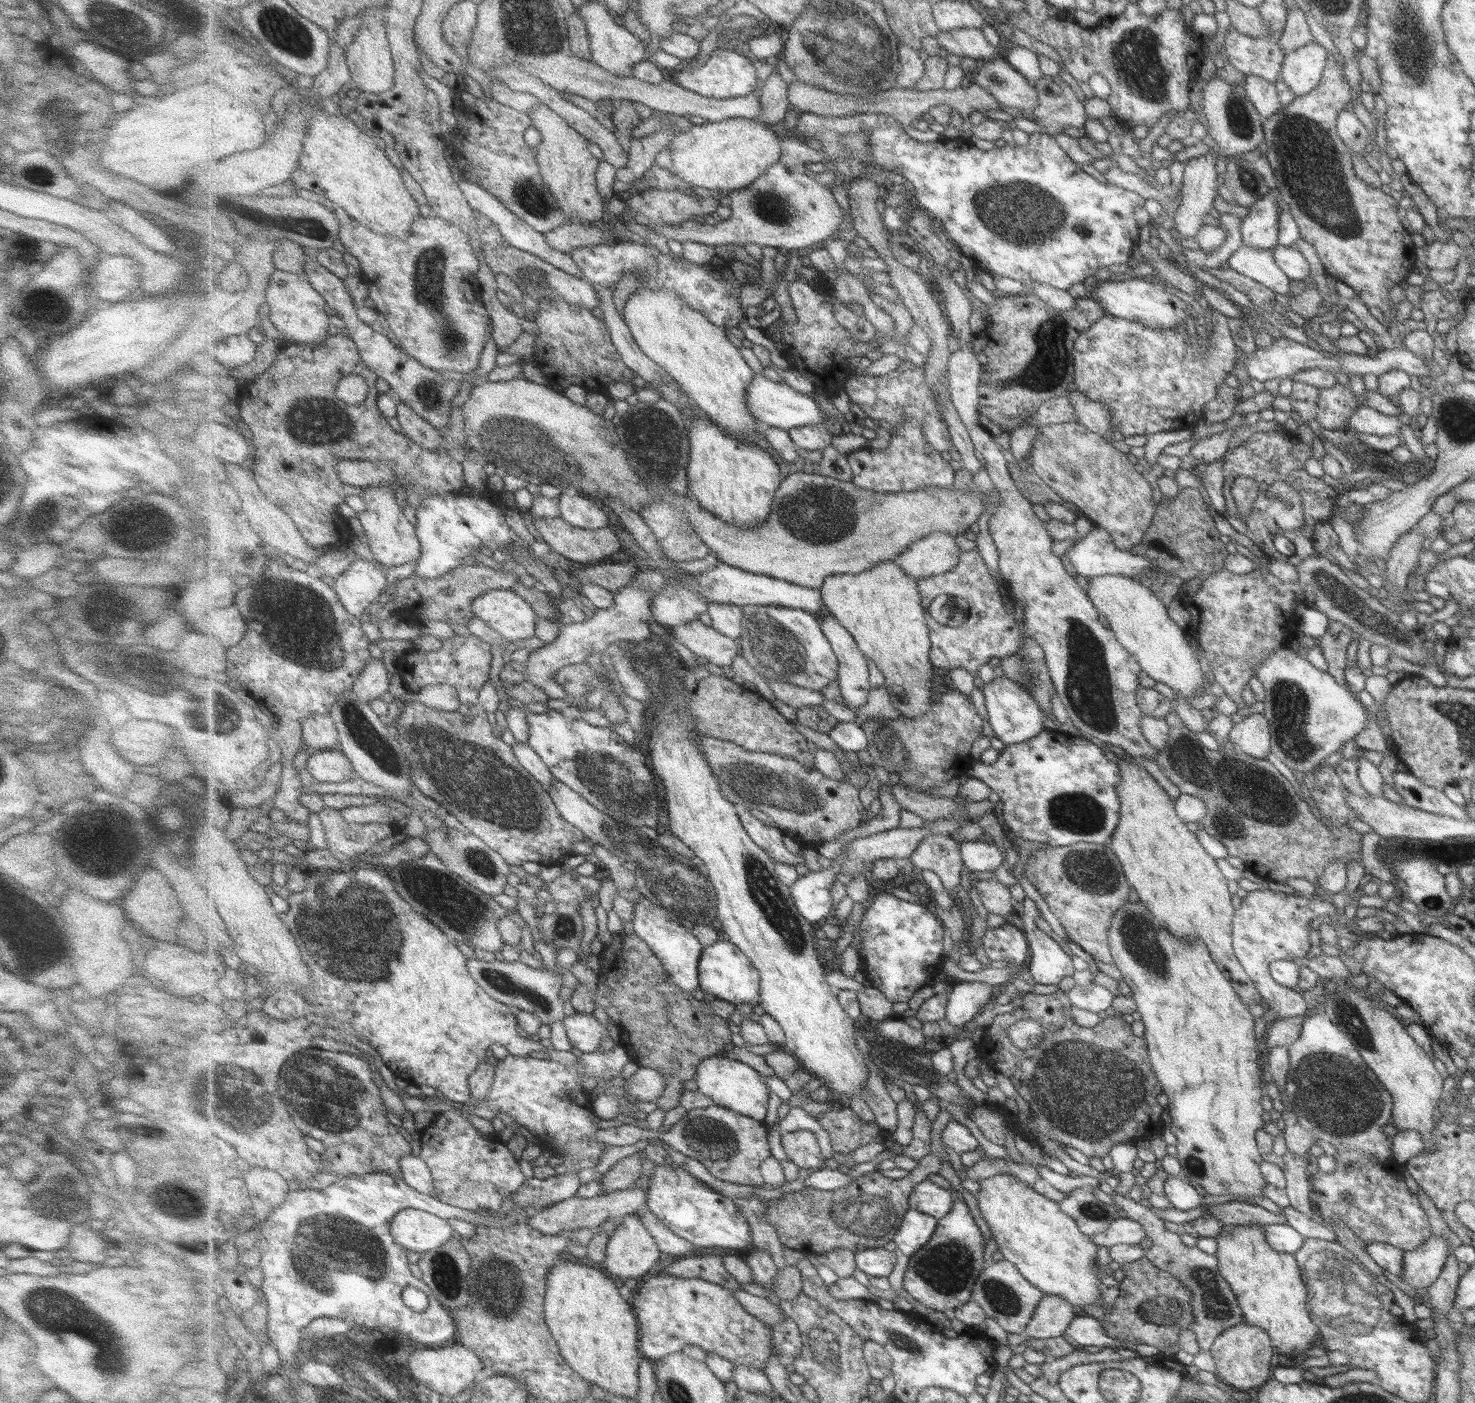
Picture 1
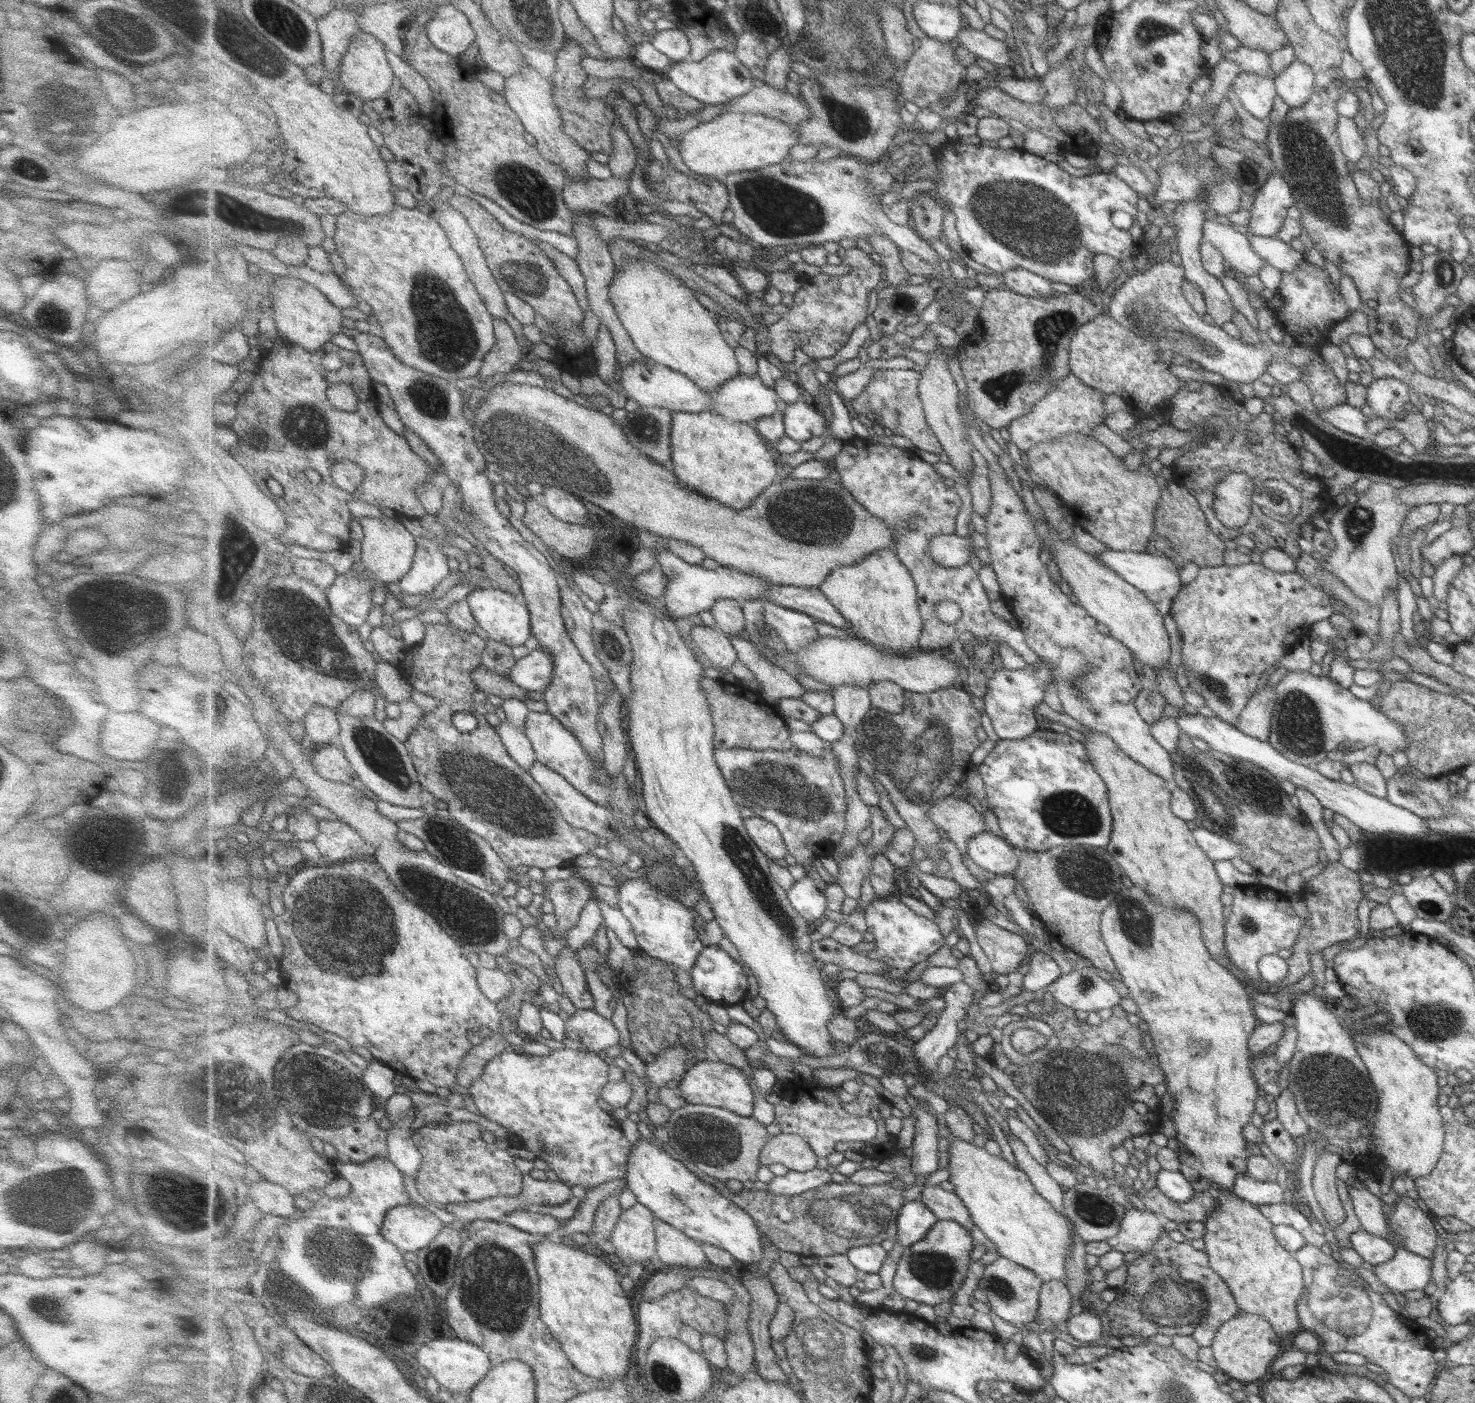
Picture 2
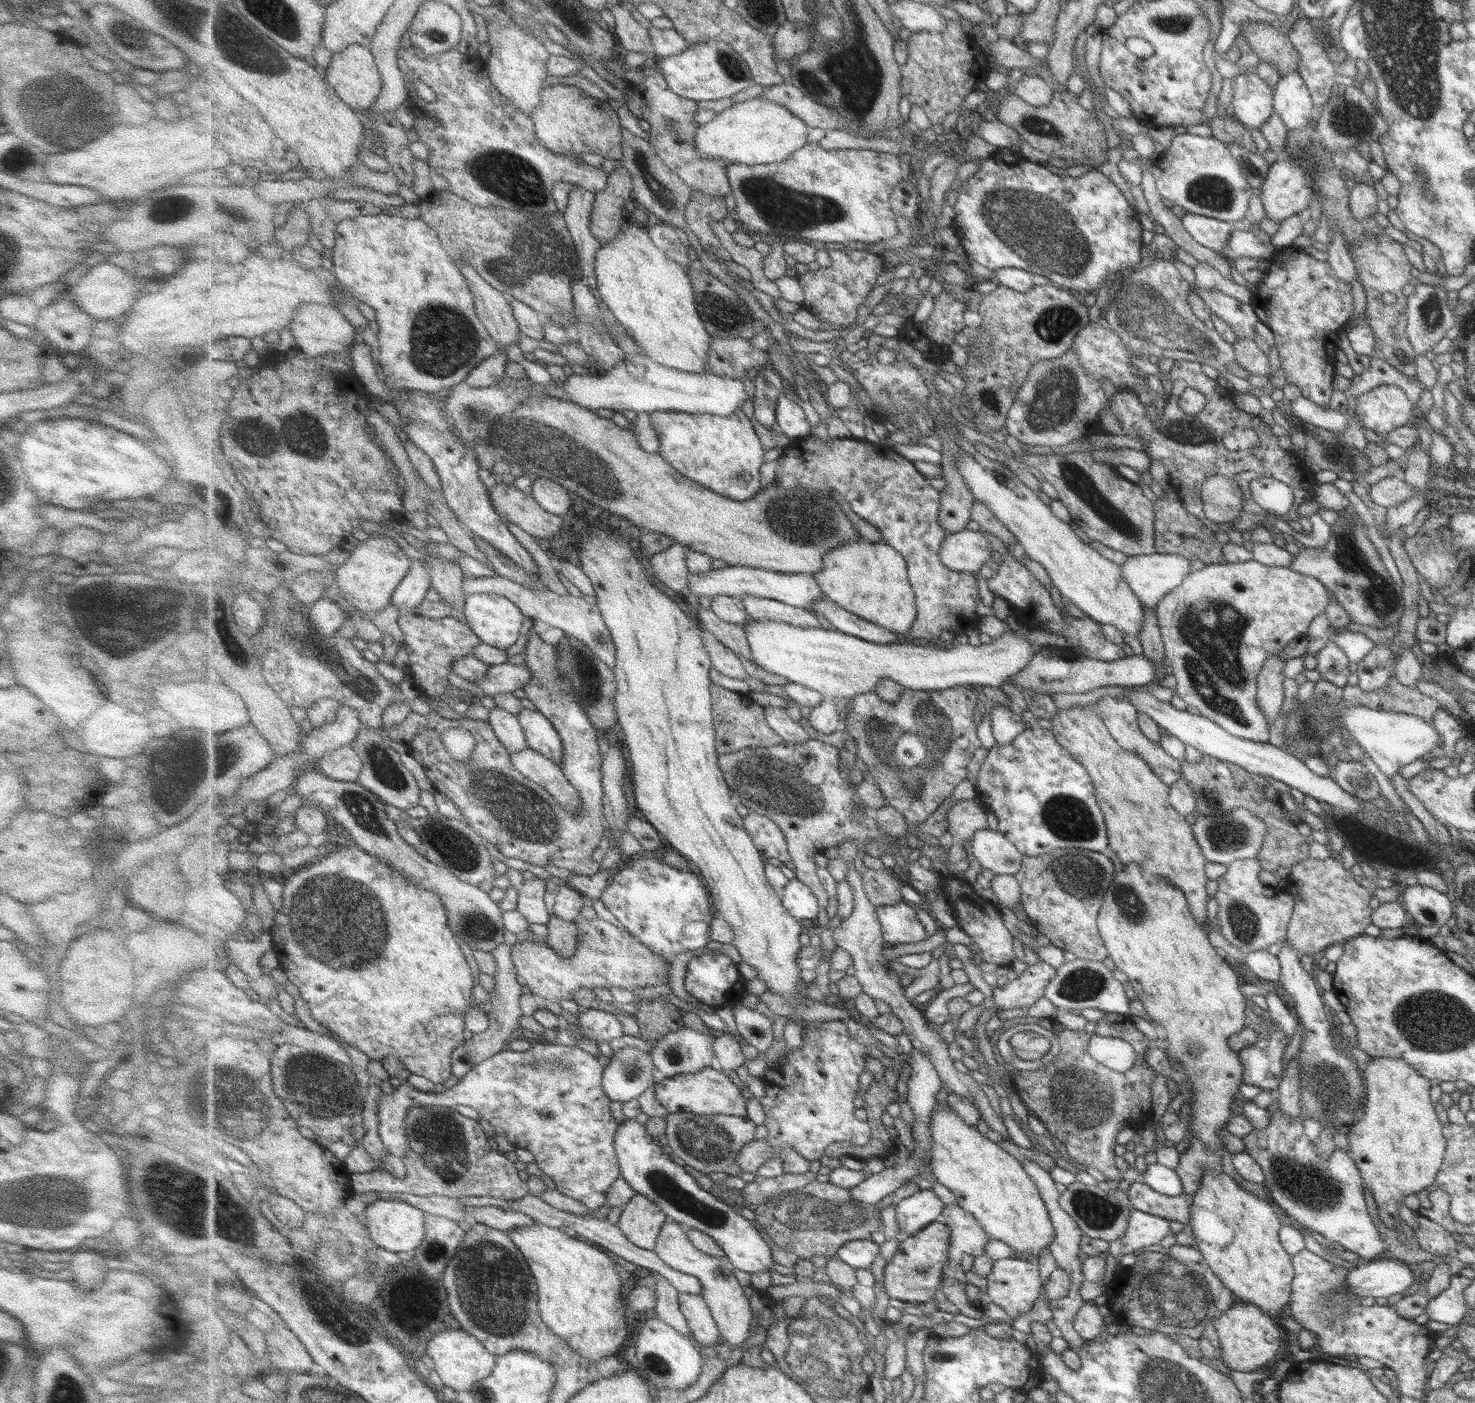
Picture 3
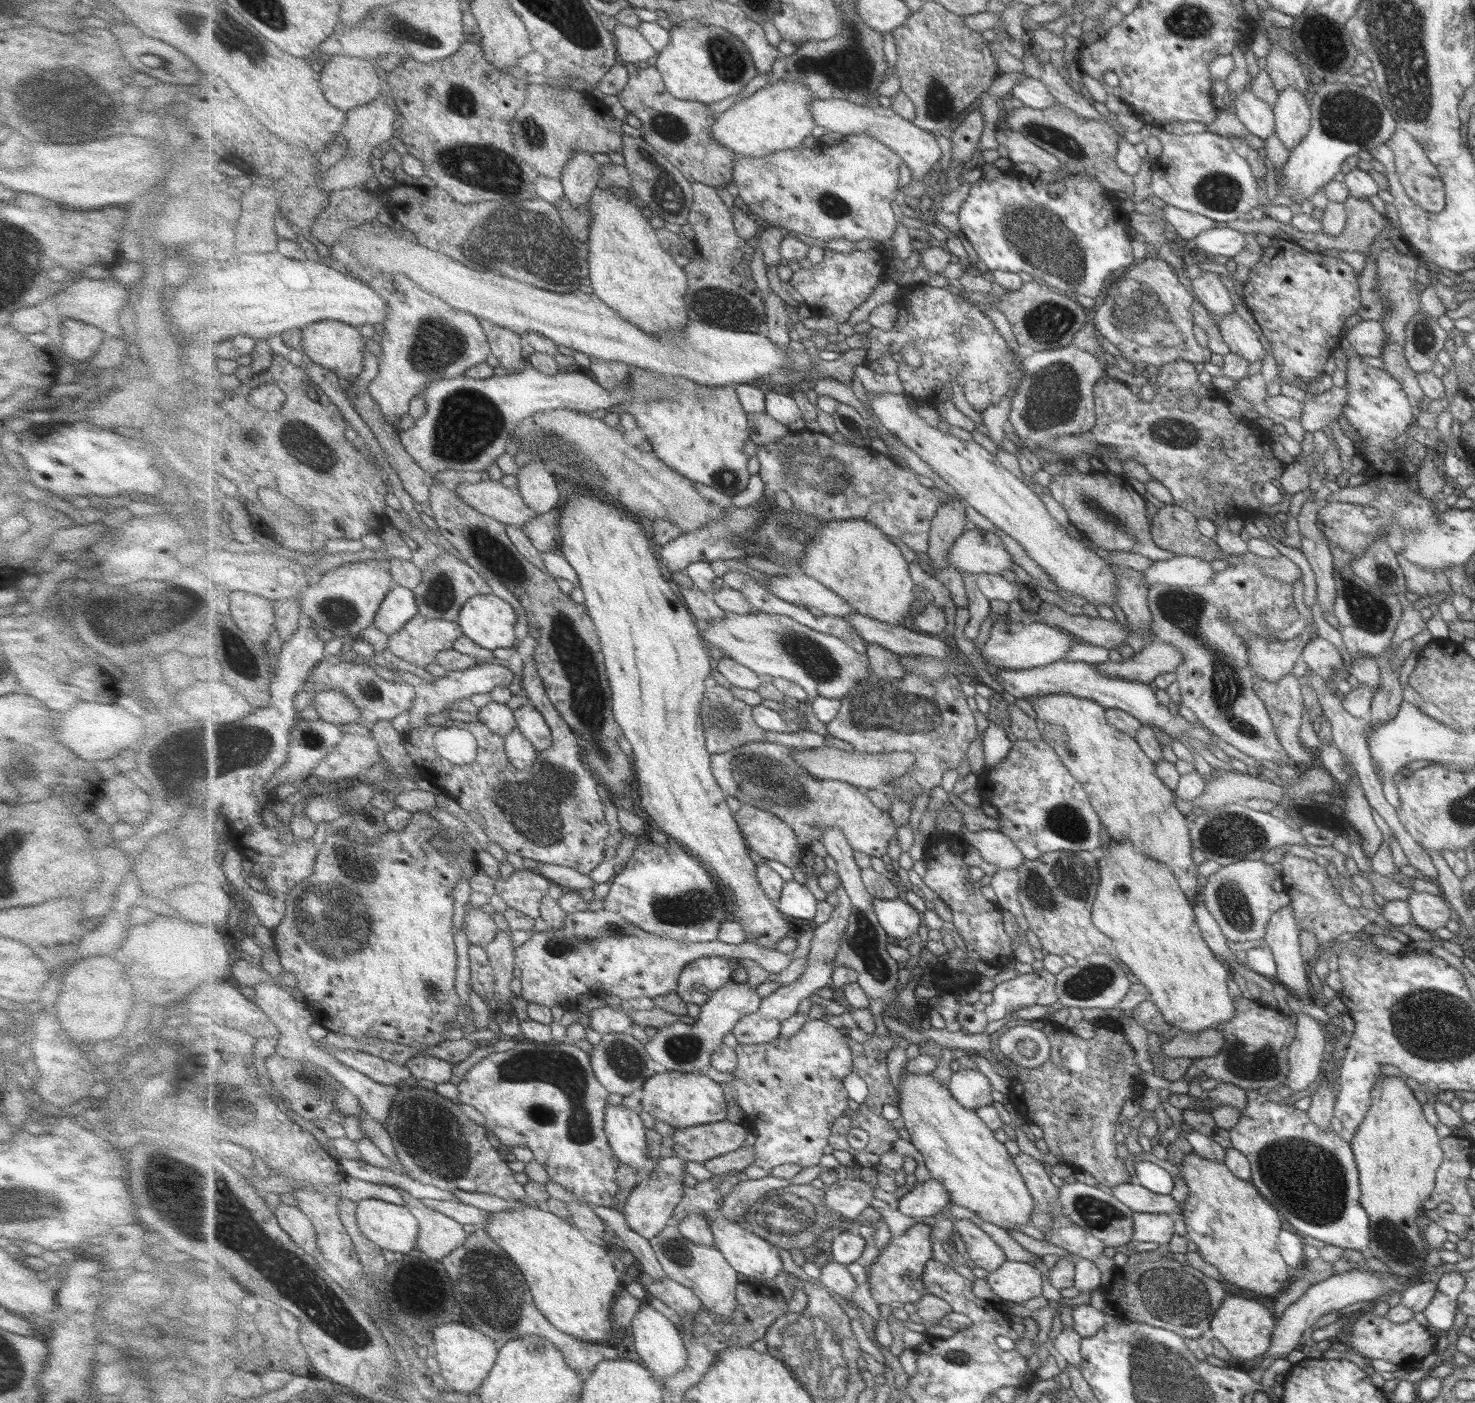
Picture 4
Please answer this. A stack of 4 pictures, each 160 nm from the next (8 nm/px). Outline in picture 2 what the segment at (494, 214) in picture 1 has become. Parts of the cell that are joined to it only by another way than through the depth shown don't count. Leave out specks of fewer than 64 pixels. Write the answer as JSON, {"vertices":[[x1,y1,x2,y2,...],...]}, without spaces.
{"vertices":[[540,242,538,248,542,248,543,252,546,252,547,257,555,263,555,267,559,270,559,274,564,277,567,284,571,286,583,314,587,311,591,312,591,305,589,305,588,293,586,290,586,280,581,273,577,260,572,257,566,256,560,250,557,250,554,246,551,246,548,242]]}

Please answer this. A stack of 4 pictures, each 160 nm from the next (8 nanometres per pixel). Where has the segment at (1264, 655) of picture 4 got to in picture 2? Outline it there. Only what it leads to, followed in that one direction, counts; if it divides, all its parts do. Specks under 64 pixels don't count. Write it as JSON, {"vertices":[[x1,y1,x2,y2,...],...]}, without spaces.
{"vertices":[[1264,686,1261,691,1253,693,1244,704,1234,727,1260,742,1266,742,1270,727,1274,701,1274,687]]}

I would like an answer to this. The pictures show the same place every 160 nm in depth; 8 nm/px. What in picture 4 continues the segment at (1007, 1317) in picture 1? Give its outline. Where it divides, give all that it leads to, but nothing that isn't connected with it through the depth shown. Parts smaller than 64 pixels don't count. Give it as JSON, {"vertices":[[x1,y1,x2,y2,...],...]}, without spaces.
{"vertices":[[1007,1260,985,1279,991,1290,1005,1303,1025,1303,1043,1294,1043,1274,1027,1263]]}

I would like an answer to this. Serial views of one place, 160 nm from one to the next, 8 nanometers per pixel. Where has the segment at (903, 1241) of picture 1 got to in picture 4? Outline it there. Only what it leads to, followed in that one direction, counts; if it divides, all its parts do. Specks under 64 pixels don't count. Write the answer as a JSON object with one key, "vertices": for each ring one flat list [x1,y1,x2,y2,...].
{"vertices":[[932,1177,916,1184,898,1201,898,1209,906,1216,923,1221,935,1217,952,1202,950,1192]]}

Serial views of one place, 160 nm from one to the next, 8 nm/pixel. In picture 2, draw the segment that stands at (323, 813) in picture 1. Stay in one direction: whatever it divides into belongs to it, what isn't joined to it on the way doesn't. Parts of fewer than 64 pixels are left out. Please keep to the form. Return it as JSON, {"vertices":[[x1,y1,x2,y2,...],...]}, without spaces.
{"vertices":[[330,816,321,818,314,844,319,856,329,863,343,861,354,854,375,856,376,846,369,844,358,830]]}

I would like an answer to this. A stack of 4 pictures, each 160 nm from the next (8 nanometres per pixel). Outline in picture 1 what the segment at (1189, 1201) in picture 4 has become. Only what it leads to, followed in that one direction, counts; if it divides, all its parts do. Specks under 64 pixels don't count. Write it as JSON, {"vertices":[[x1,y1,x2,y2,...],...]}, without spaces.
{"vertices":[[1259,1225,1221,1226,1215,1242,1217,1272,1235,1296,1243,1322,1263,1330,1279,1355,1300,1360,1319,1332,1310,1319,1306,1287,1294,1257,1267,1247]]}

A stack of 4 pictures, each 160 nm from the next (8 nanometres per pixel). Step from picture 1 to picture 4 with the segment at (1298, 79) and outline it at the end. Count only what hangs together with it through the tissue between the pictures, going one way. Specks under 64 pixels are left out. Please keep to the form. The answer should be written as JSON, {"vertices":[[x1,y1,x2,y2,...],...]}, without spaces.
{"vertices":[[1287,87,1277,92,1272,106,1275,136,1284,147,1293,148,1303,138,1310,125,1308,96,1303,96,1294,88]]}

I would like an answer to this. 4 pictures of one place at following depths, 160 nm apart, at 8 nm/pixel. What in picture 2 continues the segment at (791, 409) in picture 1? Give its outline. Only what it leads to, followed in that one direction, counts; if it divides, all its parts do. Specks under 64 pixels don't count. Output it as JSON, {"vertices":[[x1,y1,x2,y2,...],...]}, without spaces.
{"vertices":[[650,361,636,362,631,366,621,365,618,383,620,395,624,395,626,400,637,403,639,407,667,408,673,414,675,412,699,414,709,411,739,423,751,423,771,417,775,413,783,415,783,411,788,406,779,398,779,394,774,389,764,383,758,374,740,374,728,380,717,392,703,392,702,388,699,388,699,385,689,376,664,364]]}

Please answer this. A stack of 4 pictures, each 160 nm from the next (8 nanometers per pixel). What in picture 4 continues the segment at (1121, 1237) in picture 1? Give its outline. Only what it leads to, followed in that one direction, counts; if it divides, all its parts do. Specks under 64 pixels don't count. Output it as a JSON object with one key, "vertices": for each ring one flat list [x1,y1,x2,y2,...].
{"vertices":[[1132,1214,1132,1234,1130,1242,1149,1242,1165,1246,1174,1236,1174,1218,1163,1214]]}

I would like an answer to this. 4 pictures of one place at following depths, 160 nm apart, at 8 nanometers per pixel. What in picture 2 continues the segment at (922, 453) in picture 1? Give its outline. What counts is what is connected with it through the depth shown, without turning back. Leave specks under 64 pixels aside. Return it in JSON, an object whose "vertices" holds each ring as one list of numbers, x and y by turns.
{"vertices":[[869,438,847,439,833,460,836,462,836,470,840,475,842,485,850,490,870,513,883,519,892,529,896,530,895,553,910,569,920,596,920,610,924,622,920,651,950,651,954,642,971,644,973,647,982,643,1007,644,1026,661,1027,665,1038,664,1042,660,1038,653,1027,644,1026,633,1021,627,1013,628,1007,620,993,614,991,600,979,580,977,570,973,571,968,562,959,568,945,568,931,559,930,540,938,534,950,535,955,532,955,520,963,506,961,497,957,493,957,486,949,488,945,477,935,470,935,466,922,460,913,450,893,445,885,447,873,444]]}

